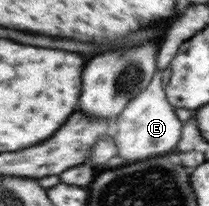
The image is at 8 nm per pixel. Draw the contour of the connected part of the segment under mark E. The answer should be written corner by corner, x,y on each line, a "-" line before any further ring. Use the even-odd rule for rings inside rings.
158,70
153,81
136,98
126,105
118,115
113,132
118,147
118,155
124,160
144,160
144,158
172,155
177,151
182,138
182,120
176,116
176,108
169,101
164,86
166,75

